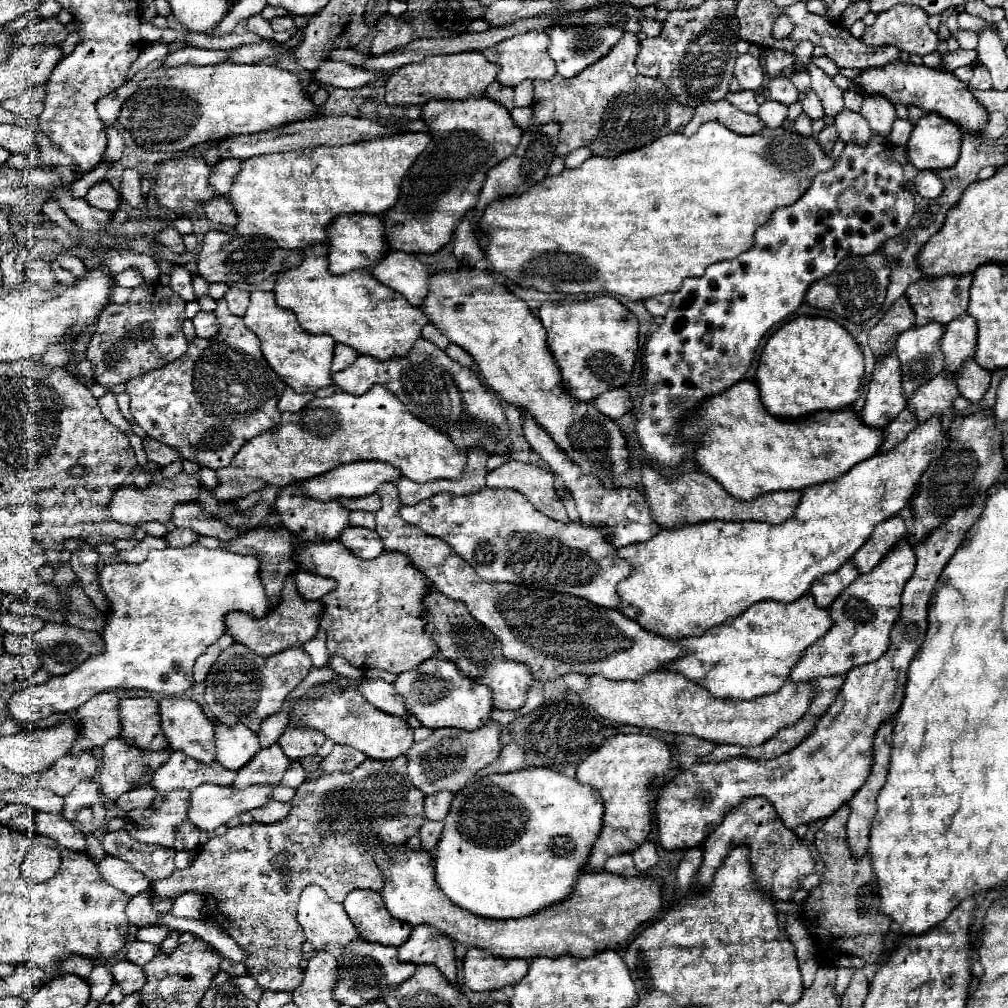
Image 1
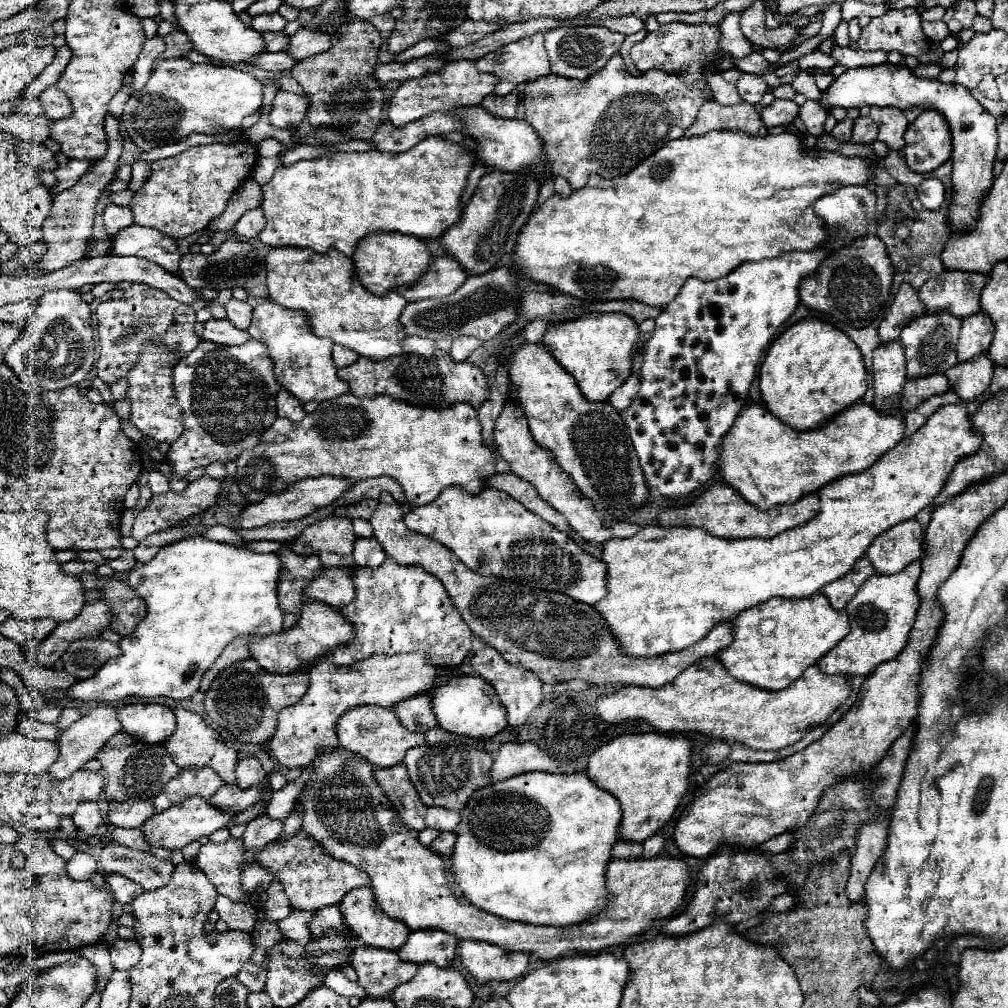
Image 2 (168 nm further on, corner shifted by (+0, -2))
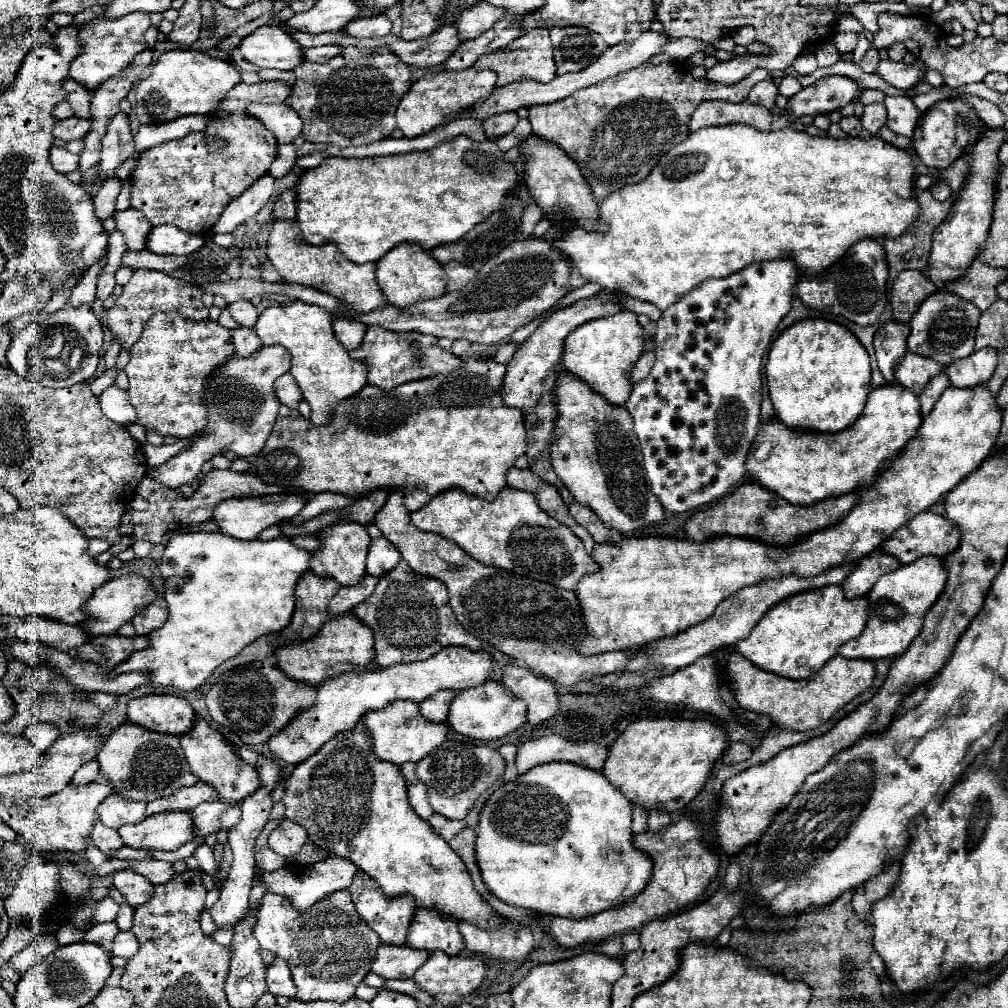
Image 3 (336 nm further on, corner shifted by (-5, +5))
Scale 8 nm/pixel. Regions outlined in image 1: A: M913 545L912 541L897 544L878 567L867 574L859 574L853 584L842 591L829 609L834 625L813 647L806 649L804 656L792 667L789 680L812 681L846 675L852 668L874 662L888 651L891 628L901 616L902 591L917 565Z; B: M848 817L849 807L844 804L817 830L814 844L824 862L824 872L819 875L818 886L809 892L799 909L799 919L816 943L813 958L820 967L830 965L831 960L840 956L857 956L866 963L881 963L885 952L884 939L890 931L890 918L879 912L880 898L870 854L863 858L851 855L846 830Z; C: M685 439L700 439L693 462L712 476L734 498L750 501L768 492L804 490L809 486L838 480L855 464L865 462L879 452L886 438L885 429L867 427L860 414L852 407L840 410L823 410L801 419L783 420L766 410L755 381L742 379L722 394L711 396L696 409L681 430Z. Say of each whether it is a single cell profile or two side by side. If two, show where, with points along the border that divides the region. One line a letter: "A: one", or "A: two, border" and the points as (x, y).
A: one
B: one
C: one

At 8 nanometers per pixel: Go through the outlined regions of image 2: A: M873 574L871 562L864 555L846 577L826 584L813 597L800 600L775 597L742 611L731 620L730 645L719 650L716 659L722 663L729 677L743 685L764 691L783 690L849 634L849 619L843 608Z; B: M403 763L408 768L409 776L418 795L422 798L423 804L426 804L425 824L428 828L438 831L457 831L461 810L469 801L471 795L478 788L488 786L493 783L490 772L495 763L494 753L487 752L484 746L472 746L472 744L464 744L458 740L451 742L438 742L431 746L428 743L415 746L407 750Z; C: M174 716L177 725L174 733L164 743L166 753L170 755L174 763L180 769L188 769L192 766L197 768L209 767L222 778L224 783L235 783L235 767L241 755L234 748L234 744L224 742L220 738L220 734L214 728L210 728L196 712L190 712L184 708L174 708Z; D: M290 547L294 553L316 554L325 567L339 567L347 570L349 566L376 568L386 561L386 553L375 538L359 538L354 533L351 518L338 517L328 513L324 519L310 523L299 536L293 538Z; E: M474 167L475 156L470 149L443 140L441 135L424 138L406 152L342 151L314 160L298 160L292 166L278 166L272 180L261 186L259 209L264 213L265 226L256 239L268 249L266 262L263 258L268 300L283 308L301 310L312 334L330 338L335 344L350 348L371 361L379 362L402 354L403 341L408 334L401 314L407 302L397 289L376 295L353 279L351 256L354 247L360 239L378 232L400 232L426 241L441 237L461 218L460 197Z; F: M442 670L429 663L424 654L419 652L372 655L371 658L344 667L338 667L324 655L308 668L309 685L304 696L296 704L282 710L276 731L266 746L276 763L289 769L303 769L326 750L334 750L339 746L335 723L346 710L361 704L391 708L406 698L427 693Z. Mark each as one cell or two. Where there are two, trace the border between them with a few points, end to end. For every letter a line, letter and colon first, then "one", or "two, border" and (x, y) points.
A: two, border (820, 593), (834, 608), (842, 609)
B: two, border (426, 806), (442, 805), (460, 811)
C: one
D: two, border (357, 537), (353, 541), (352, 549), (352, 557), (355, 564)
E: two, border (267, 248), (297, 246), (324, 252), (333, 246), (342, 254), (350, 257)
F: one

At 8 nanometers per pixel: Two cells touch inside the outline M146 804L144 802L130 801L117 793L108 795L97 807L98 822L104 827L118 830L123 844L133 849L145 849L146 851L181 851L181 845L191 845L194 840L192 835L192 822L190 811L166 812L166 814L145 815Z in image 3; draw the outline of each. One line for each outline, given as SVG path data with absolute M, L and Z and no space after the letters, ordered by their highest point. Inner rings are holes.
M117 793L108 795L97 807L98 822L104 827L118 830L119 827L135 825L146 818L146 804L144 802L130 801Z
M190 811L146 816L135 825L119 827L118 832L125 846L146 851L181 851L181 845L194 840Z

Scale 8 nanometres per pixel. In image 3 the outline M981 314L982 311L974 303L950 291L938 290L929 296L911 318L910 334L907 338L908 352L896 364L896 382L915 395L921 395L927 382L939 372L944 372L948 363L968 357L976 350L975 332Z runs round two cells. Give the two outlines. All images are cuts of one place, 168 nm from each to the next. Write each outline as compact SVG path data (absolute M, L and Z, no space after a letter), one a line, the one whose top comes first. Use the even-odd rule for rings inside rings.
M938 290L929 296L913 314L910 322L910 334L907 338L908 352L934 359L946 366L955 359L968 357L976 349L975 332L982 311L974 303L958 297L947 290Z
M907 352L896 364L894 375L896 382L918 396L931 378L944 371L945 366L934 359Z

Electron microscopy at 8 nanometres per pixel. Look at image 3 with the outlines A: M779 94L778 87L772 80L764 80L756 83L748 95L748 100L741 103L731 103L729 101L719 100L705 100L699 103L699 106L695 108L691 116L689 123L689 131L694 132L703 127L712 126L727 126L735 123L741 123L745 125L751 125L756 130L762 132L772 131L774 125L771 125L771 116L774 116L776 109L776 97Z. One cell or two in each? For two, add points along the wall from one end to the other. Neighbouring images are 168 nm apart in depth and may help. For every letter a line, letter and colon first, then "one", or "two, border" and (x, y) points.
A: two, border (748, 100), (761, 106), (773, 111)

